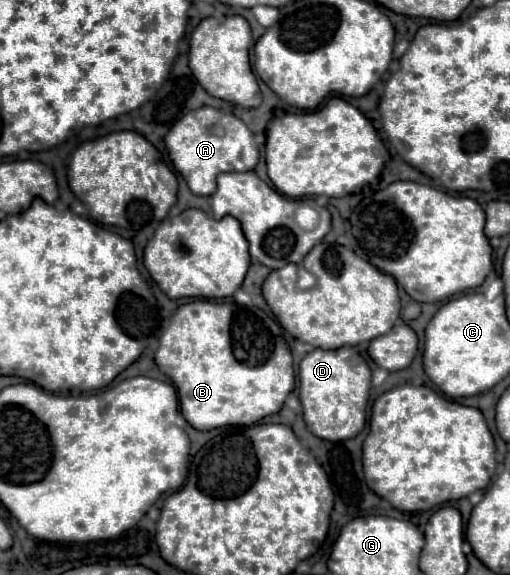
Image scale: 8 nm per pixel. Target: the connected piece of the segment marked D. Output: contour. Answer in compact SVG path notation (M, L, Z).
M352 348L308 352L300 362L300 402L308 430L322 440L354 438L366 424L366 404L370 396L370 366L362 354Z

